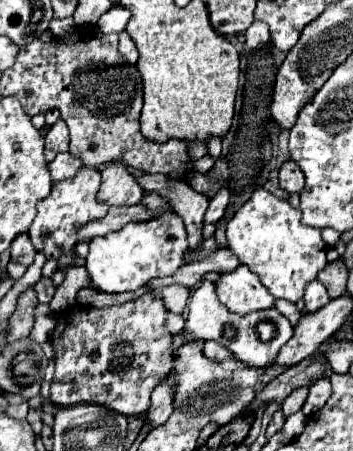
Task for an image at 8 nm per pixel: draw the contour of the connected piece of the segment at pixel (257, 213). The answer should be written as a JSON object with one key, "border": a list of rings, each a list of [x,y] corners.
{"border":[[[267,190],[253,192],[249,202],[227,222],[227,246],[239,256],[241,264],[259,274],[263,286],[275,296],[289,302],[299,302],[305,292],[305,284],[317,278],[325,268],[327,246],[319,228],[301,224],[301,210],[291,208],[289,202],[279,200]]]}

